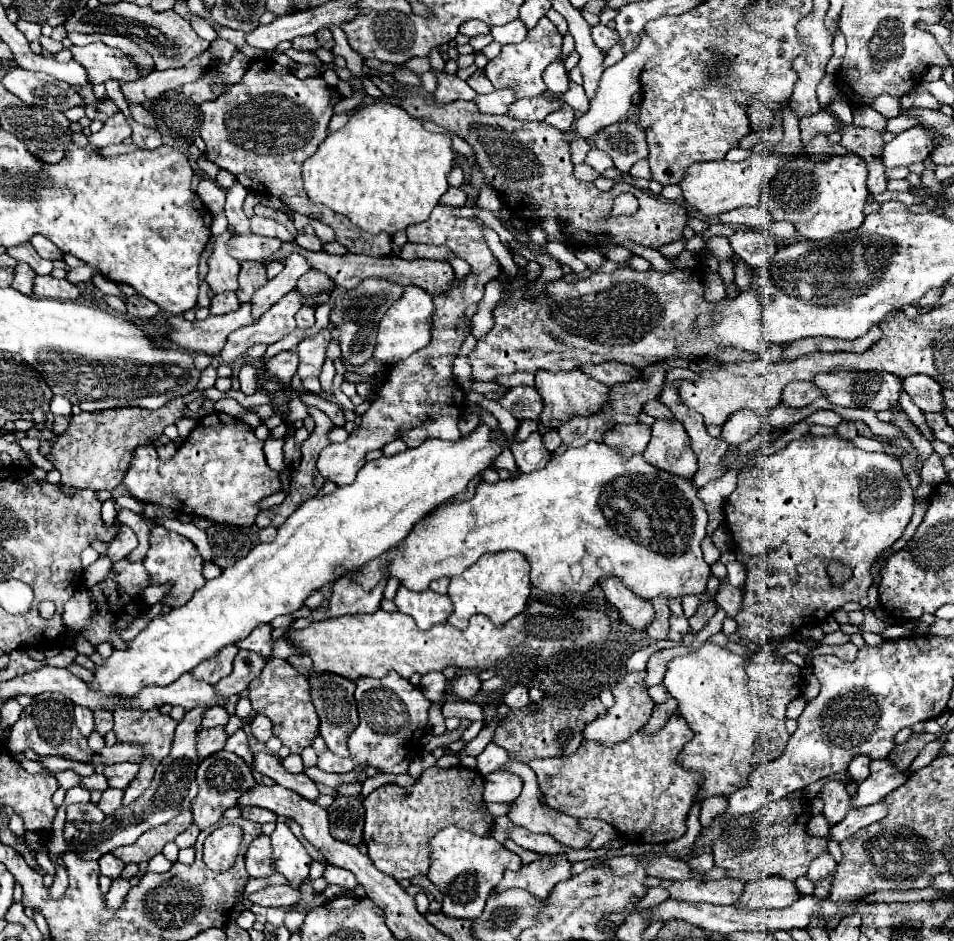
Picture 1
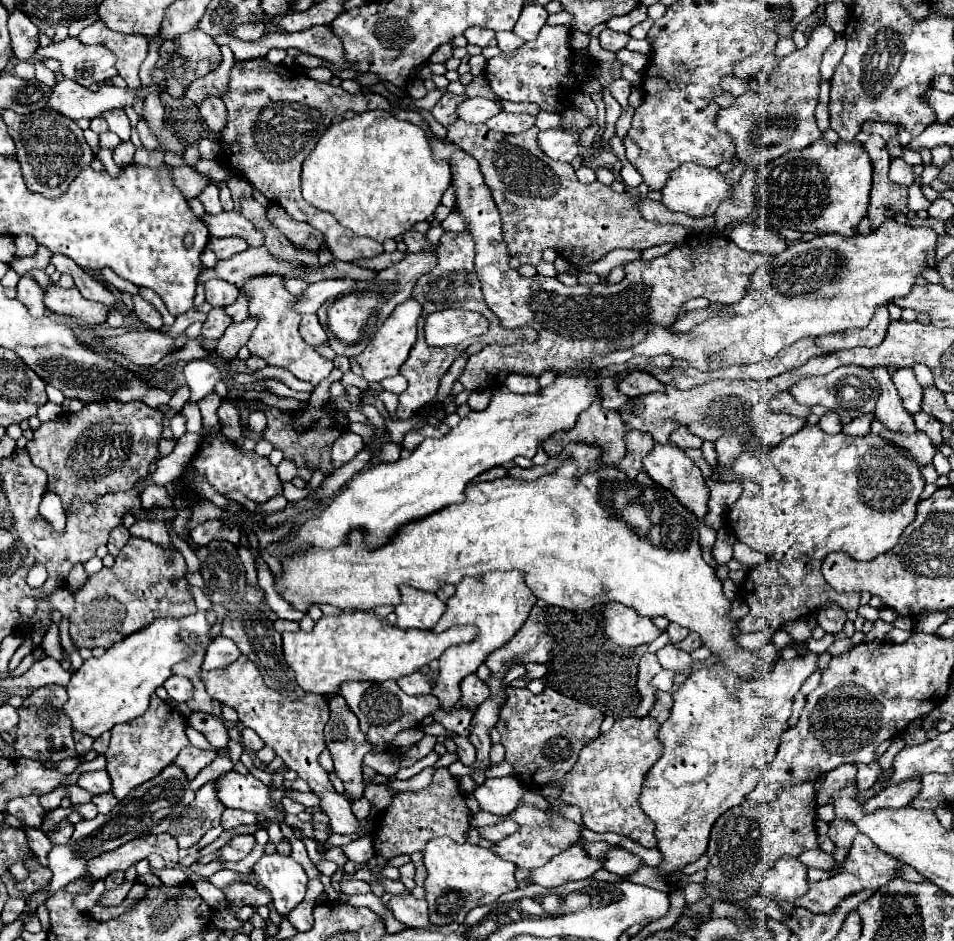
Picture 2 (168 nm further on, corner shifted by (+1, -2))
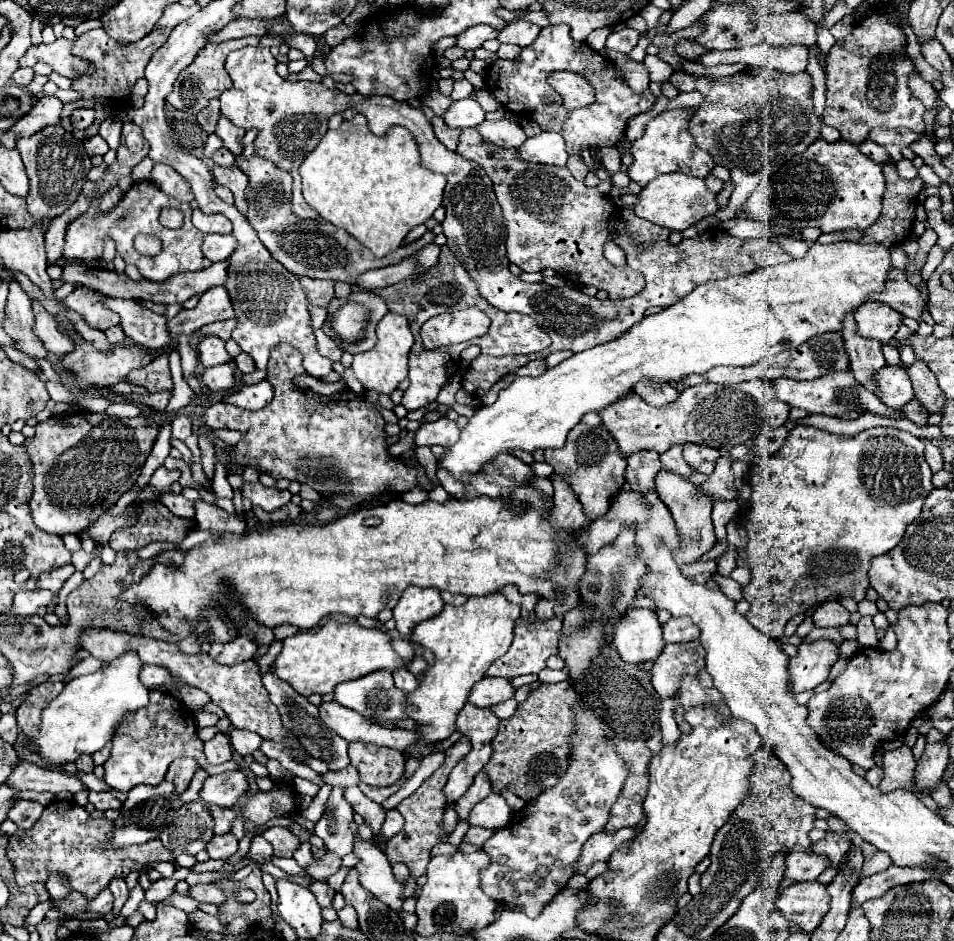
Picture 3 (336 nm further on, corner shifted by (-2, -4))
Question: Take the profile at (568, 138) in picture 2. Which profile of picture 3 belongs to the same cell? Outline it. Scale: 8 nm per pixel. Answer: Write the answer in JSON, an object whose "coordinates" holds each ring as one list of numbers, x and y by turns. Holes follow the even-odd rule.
{"coordinates":[[542,132,534,138,526,138,526,142,518,148,518,154,524,162,552,164,552,166,566,166,568,160,564,138,552,132]]}

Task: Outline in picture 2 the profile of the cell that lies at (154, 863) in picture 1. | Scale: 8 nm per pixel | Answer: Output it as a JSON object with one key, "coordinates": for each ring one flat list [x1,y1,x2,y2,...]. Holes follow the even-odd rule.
{"coordinates":[[159,868,155,870,155,874,165,886,179,886,183,884,183,880,187,880,187,876,179,868]]}

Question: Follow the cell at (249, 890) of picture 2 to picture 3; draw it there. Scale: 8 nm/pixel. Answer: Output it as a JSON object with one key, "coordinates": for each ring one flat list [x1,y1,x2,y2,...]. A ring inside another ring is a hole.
{"coordinates":[[194,884,194,886,190,886,188,896,198,902,208,902,208,904,216,904,216,906,224,900,224,892,220,892,220,888,216,888,214,884]]}

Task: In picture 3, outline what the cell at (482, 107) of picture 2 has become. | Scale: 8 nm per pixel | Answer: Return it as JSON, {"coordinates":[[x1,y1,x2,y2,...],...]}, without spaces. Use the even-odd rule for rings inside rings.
{"coordinates":[[464,98,458,102,452,102,448,106,448,110,442,114,442,120,450,126,450,128,474,128,484,120,484,110,480,108,480,104,472,98]]}

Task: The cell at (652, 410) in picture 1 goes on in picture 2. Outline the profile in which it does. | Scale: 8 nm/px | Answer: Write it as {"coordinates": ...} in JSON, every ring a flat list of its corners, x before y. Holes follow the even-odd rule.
{"coordinates":[[679,426,669,440,673,444,677,444,679,448,701,448,701,444,703,444,703,440,697,438,695,434,689,434,689,430,685,430,685,426]]}

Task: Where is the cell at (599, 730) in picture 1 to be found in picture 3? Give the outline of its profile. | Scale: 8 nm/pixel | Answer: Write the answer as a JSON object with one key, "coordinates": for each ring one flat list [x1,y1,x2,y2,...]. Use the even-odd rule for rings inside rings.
{"coordinates":[[700,642,666,644,662,654,654,660,652,684,662,698,672,698,684,674,698,676,704,668,704,648]]}

